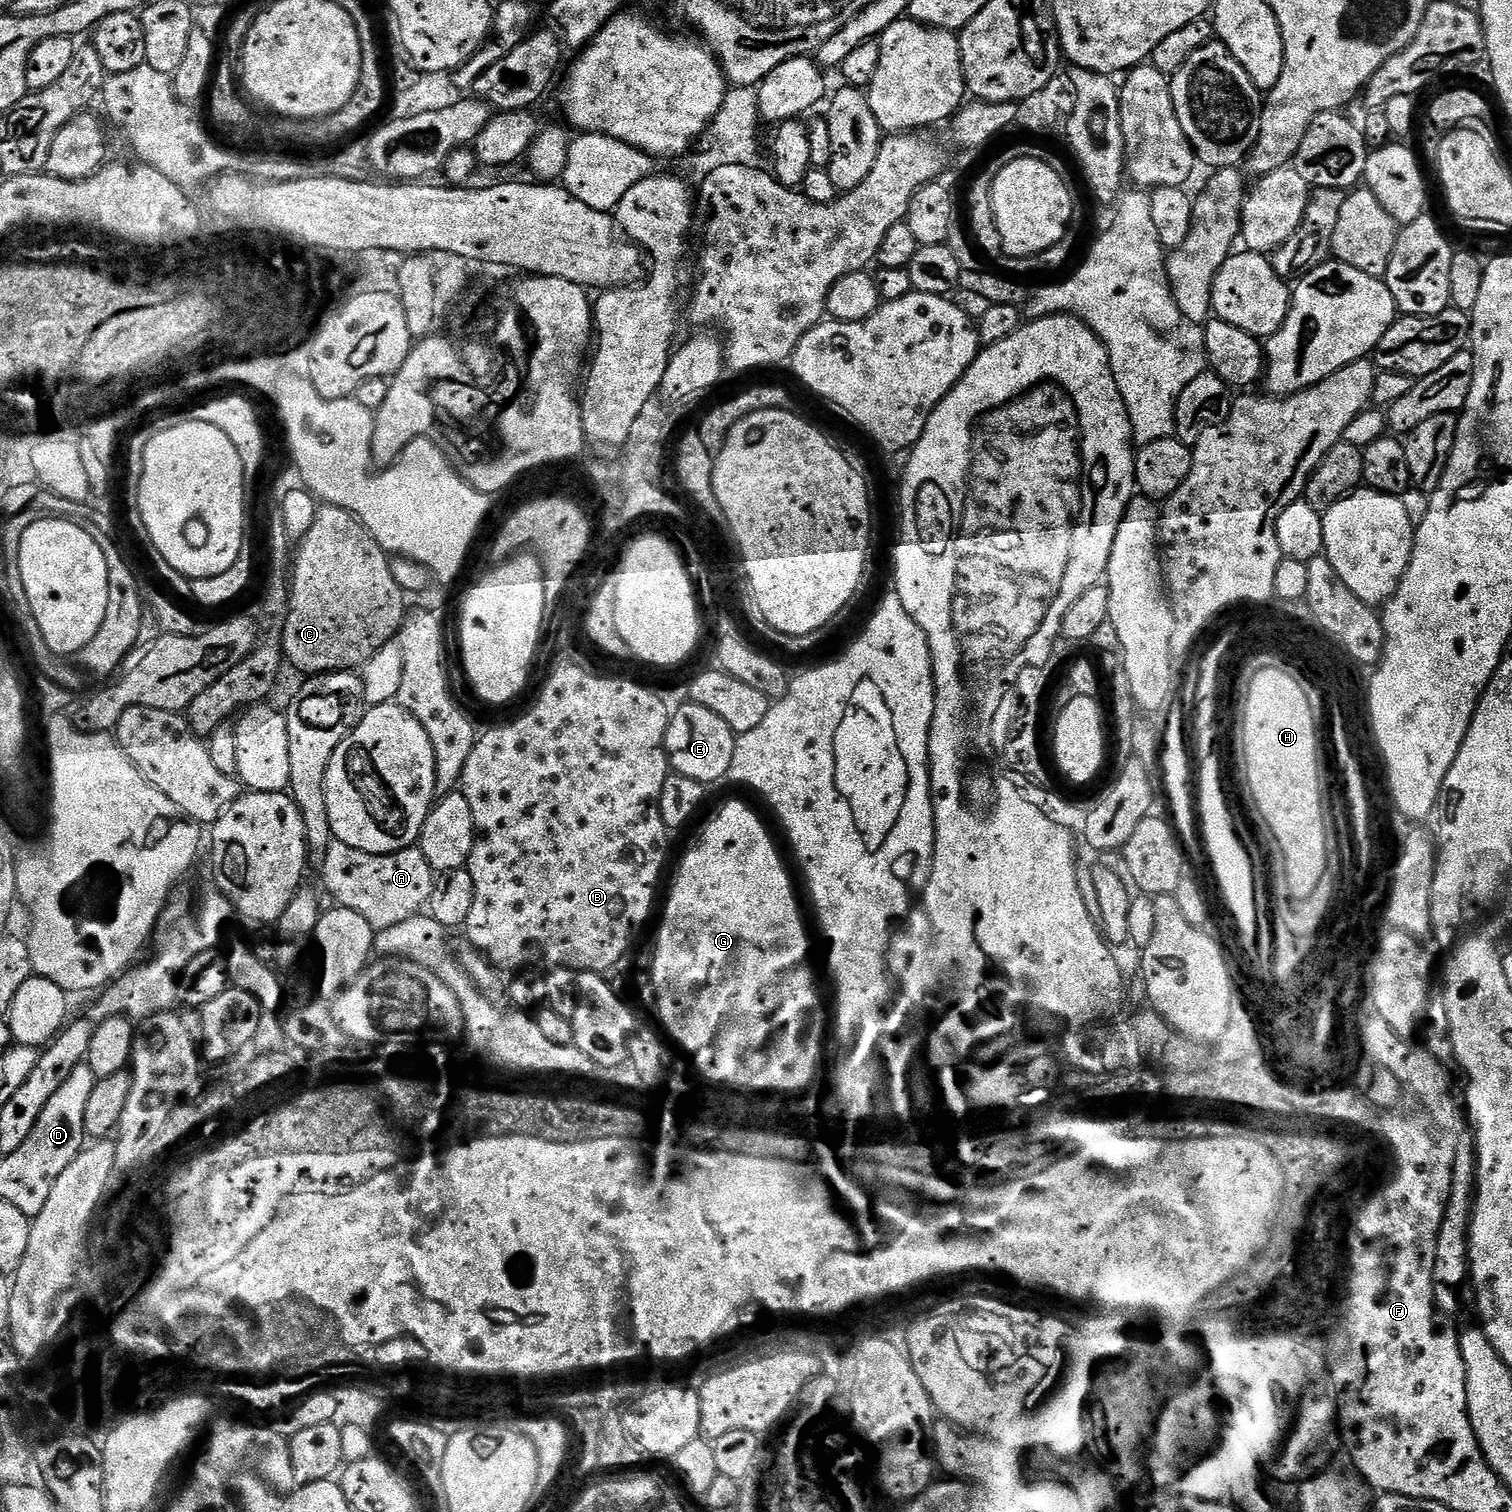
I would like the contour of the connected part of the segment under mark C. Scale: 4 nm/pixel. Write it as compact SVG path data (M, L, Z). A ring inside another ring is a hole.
M324 506L313 515L312 525L308 527L306 533L299 541L300 553L298 551L294 556L294 567L290 572L291 596L288 598L287 615L283 617L284 636L282 635L282 651L285 661L289 665L293 664L298 671L303 674L319 674L321 672L346 672L349 670L359 669L371 656L379 650L384 644L389 643L399 633L401 626L404 625L404 617L406 615L406 607L404 608L404 599L406 593L400 588L398 582L394 578L394 570L392 569L392 560L389 553L384 551L382 546L373 538L370 532L364 527L363 523L351 512L345 508L334 508Z

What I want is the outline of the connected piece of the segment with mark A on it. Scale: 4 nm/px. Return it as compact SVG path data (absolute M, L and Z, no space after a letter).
M338 839L326 850L322 875L322 888L334 894L339 907L362 914L373 933L419 915L429 905L436 881L436 873L418 846L390 854L366 854Z

